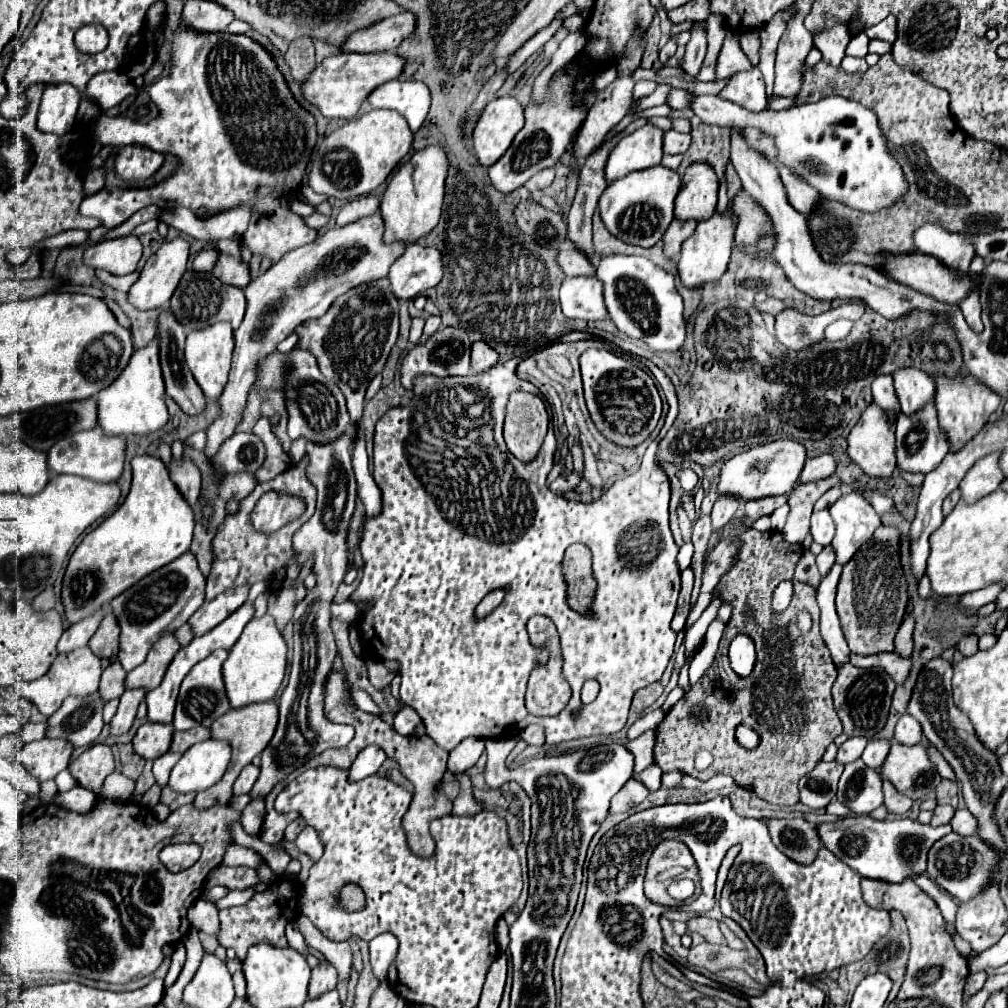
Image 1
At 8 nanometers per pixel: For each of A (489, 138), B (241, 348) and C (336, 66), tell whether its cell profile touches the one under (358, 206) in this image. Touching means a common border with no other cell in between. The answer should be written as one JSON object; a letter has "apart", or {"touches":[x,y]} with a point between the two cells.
{"A":"apart","B":{"touches":[357,220]},"C":"apart"}

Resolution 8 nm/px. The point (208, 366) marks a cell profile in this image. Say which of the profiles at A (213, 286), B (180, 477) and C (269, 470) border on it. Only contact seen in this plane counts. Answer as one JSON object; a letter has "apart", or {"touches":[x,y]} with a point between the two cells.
{"A":{"touches":[210,325]},"B":"apart","C":"apart"}

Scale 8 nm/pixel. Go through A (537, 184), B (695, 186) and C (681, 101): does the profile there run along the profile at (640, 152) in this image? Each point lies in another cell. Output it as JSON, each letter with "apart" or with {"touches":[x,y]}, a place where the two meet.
{"A":"apart","B":"apart","C":"apart"}

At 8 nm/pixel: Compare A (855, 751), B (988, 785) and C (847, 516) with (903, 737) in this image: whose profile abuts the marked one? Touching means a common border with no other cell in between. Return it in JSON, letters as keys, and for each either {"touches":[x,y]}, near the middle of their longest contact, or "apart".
{"A":"apart","B":{"touches":[918,722]},"C":"apart"}

